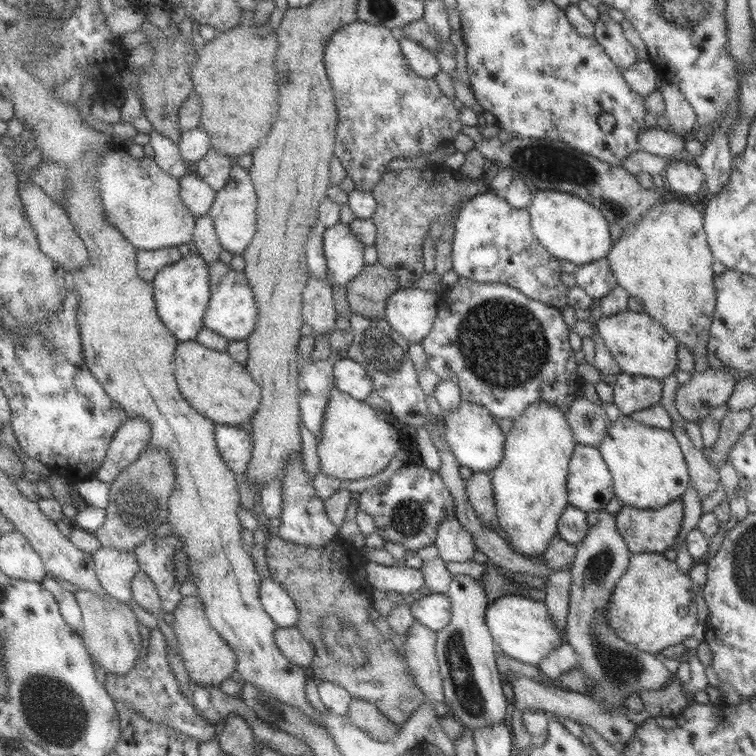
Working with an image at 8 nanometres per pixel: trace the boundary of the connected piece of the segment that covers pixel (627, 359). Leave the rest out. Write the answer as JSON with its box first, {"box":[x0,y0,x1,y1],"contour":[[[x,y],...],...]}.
{"box":[596,310,676,380],"contour":[[[625,310],[611,316],[601,316],[596,322],[597,334],[603,339],[621,371],[662,380],[676,368],[676,340],[659,322],[645,312]]]}

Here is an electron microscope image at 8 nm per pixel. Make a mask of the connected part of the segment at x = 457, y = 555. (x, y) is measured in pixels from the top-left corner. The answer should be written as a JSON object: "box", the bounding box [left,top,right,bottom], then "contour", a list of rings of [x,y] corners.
{"box":[435,517,478,563],"contour":[[[457,517],[442,522],[435,545],[442,560],[452,563],[471,560],[473,552],[478,549],[474,537]]]}

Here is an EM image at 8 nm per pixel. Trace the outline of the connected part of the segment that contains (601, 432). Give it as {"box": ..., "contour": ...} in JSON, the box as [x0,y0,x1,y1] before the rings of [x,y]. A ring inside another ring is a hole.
{"box":[564,394,610,448],"contour":[[[581,394],[572,400],[564,416],[573,441],[584,446],[597,448],[610,425],[603,406],[589,402]]]}

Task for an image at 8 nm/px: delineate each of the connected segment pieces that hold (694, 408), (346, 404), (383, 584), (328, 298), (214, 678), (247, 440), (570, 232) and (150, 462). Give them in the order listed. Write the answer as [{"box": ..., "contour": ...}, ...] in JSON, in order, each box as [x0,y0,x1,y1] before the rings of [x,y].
[{"box":[674,367,735,422],"contour":[[[709,367],[705,371],[692,372],[689,381],[678,385],[674,406],[685,422],[695,422],[710,409],[725,404],[735,383],[723,368]]]},{"box":[318,384,407,482],"contour":[[[335,384],[318,442],[320,471],[344,482],[379,475],[405,448],[407,440],[402,434],[402,427],[392,412],[374,410]]]},{"box":[366,562,426,594],"contour":[[[367,562],[366,570],[375,590],[395,590],[401,594],[411,594],[426,585],[426,578],[420,569],[406,568],[398,563],[393,566],[383,566]]]},{"box":[303,273,337,336],"contour":[[[310,273],[310,282],[307,283],[303,304],[304,318],[313,330],[314,336],[329,336],[337,328],[337,310],[333,298],[331,282],[323,281]]]},{"box":[172,595,239,688],"contour":[[[198,595],[185,596],[173,614],[172,629],[191,678],[205,688],[211,685],[219,687],[227,678],[237,678],[239,658],[227,640],[219,634],[219,630],[211,624],[203,600]]]},{"box":[216,425,254,478],"contour":[[[218,425],[216,440],[219,451],[226,464],[236,473],[237,478],[244,477],[250,468],[254,456],[254,437],[240,425]]]},{"box":[526,190,612,264],"contour":[[[537,190],[526,209],[535,238],[559,260],[587,264],[605,257],[612,246],[609,224],[600,210],[578,196],[557,190]]]},{"box":[94,448,178,552],"contour":[[[148,448],[137,463],[131,464],[131,467],[113,481],[110,484],[110,506],[106,509],[107,520],[94,533],[104,547],[131,552],[161,533],[163,525],[169,520],[170,499],[178,481],[174,461],[164,451]]]}]

